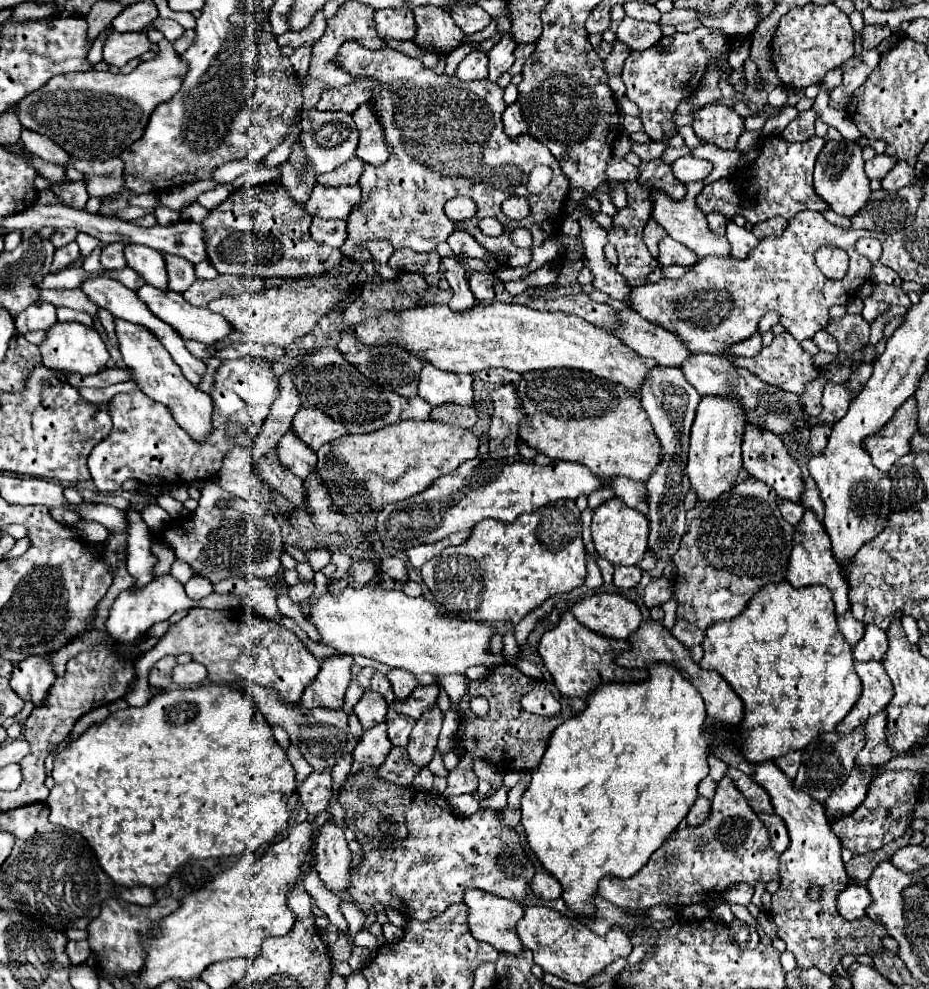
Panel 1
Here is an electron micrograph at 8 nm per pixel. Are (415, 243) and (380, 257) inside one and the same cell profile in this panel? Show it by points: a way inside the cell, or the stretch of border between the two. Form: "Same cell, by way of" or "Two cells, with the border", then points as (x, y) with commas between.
Two cells, with the border (372, 261), (371, 252), (361, 247), (367, 241), (386, 239), (391, 242), (391, 245), (394, 245), (396, 250)

